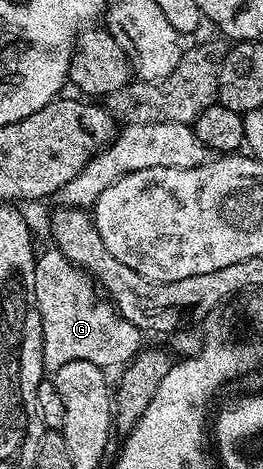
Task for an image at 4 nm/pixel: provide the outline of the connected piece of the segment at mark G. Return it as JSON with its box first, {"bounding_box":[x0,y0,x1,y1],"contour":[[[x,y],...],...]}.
{"bounding_box":[34,246,142,374],"contour":[[[52,246],[49,252],[41,251],[36,258],[34,270],[34,292],[38,298],[40,317],[42,318],[42,334],[44,335],[44,367],[55,374],[66,362],[94,362],[94,366],[105,370],[123,369],[124,365],[142,350],[142,333],[138,326],[126,322],[122,314],[117,312],[112,301],[103,295],[95,280],[63,256],[60,249]]]}

